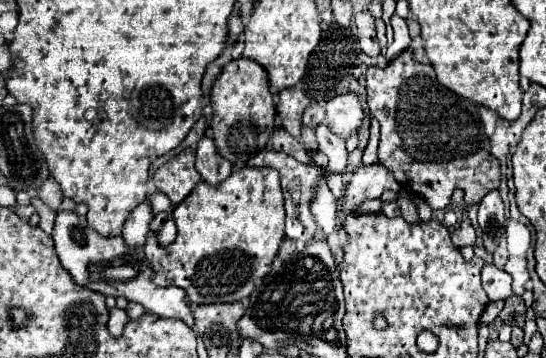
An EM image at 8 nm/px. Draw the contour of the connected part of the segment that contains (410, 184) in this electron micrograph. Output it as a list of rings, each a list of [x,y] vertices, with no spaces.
[[[410,51],[400,53],[384,69],[368,67],[366,103],[370,115],[378,119],[382,129],[380,145],[378,145],[378,163],[390,169],[390,173],[408,193],[426,199],[426,203],[432,209],[446,209],[450,205],[450,195],[454,189],[462,189],[466,203],[474,205],[480,203],[490,189],[496,189],[500,185],[500,161],[490,153],[486,157],[486,137],[484,137],[484,145],[480,145],[482,123],[478,117],[478,105],[454,95],[444,85],[438,87],[438,79],[432,65],[414,61]]]

